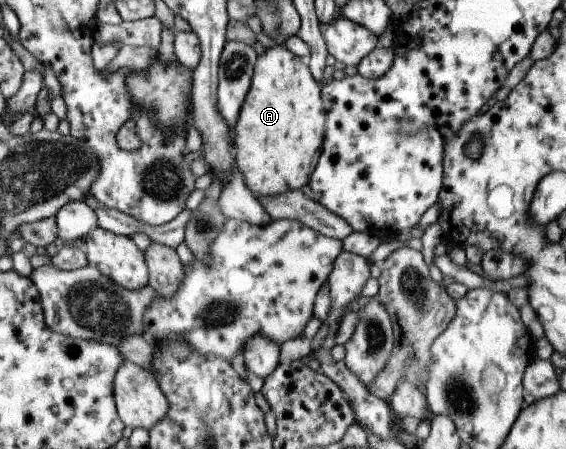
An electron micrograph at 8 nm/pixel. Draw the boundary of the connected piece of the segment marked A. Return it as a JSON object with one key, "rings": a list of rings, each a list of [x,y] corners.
{"rings":[[[282,44],[269,47],[256,57],[250,79],[249,90],[231,132],[236,168],[255,198],[299,190],[309,182],[324,137],[324,108],[317,81],[311,76],[306,59],[293,55]]]}

